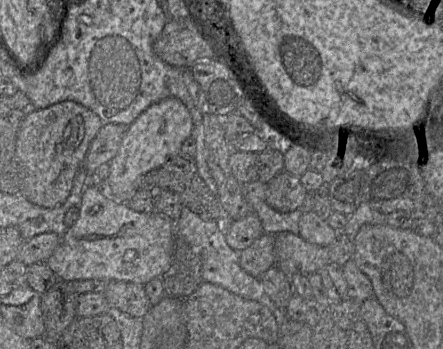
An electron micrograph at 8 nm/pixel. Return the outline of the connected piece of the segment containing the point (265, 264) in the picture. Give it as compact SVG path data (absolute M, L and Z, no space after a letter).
M263 233L248 248L239 252L242 269L260 278L268 269L276 265L274 245L275 235Z

